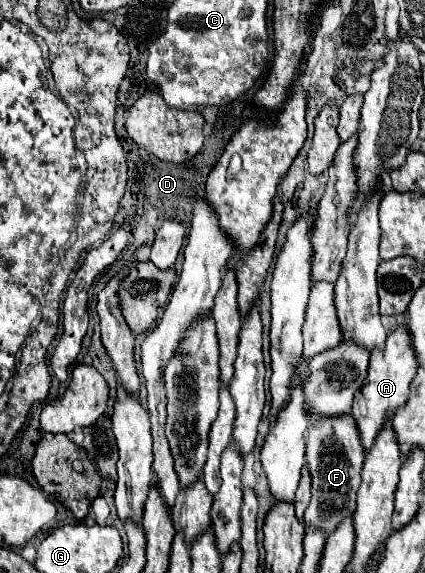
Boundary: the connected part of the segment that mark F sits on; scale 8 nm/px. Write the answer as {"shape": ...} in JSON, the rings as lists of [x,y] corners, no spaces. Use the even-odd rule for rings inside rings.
{"shape":[[[351,414],[317,418],[311,422],[307,436],[307,464],[313,476],[313,498],[303,518],[305,524],[325,528],[329,534],[343,518],[355,510],[355,494],[359,488],[359,472],[363,468],[363,460],[365,448]]]}

